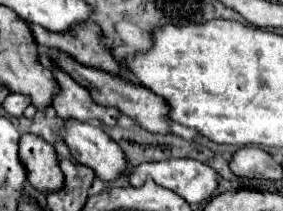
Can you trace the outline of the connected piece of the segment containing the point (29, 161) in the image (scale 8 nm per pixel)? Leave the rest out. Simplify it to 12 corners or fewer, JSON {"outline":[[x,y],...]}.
{"outline":[[20,138],[20,160],[38,192],[62,190],[64,174],[52,144]]}

